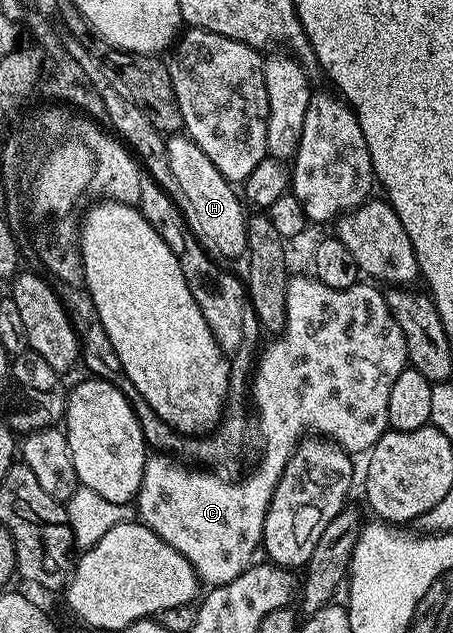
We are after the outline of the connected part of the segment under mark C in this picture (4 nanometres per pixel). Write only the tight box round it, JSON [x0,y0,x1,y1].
[137,274,409,588]

